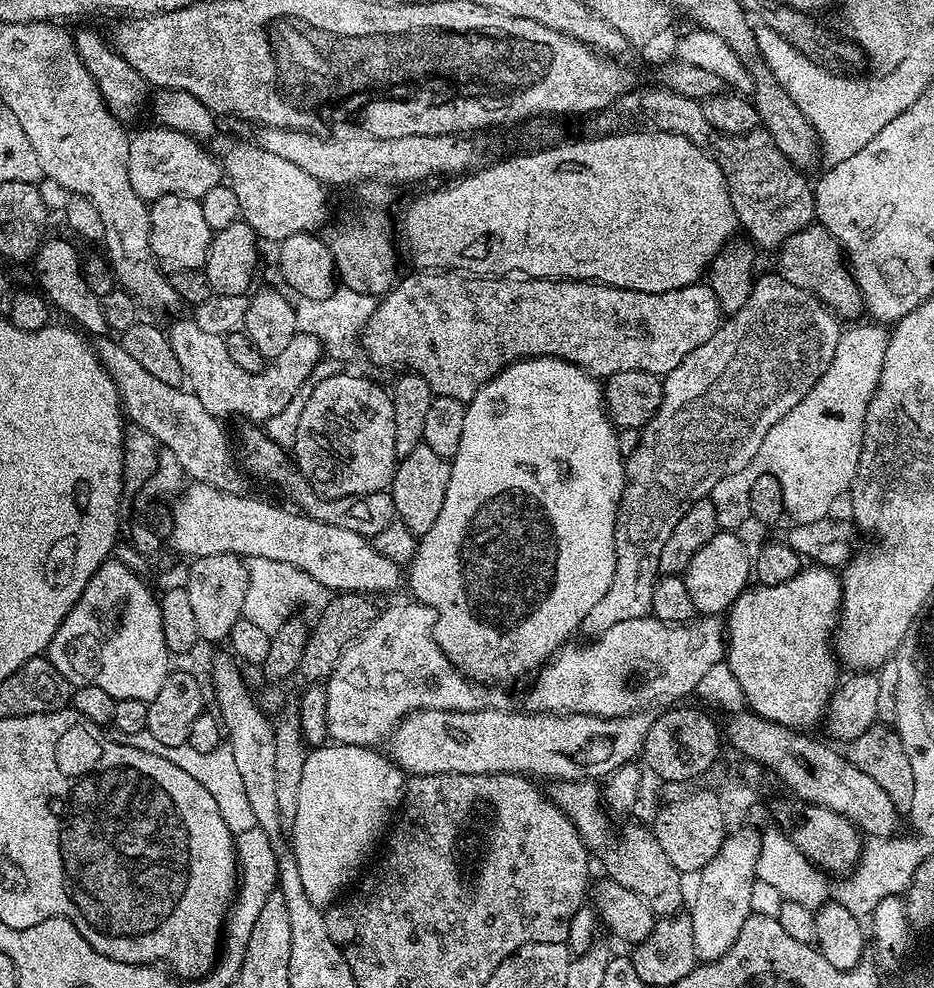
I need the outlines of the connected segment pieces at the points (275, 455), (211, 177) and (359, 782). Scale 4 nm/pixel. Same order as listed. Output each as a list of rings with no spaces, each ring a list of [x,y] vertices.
[[[248,426],[244,432],[244,452],[248,455],[248,472],[249,477],[261,476],[268,484],[273,484],[276,488],[281,488],[290,499],[291,503],[303,515],[314,518],[318,522],[326,522],[330,526],[342,526],[342,530],[354,530],[354,534],[362,534],[369,538],[382,534],[382,530],[386,530],[386,526],[390,526],[397,519],[396,507],[394,506],[394,498],[391,491],[385,490],[383,492],[375,492],[374,494],[362,494],[361,496],[324,496],[321,492],[316,490],[316,486],[309,482],[303,476],[300,469],[296,467],[293,457],[284,453],[284,448],[280,444],[275,444],[266,433],[263,432],[263,427]]]
[[[151,127],[130,139],[130,186],[134,186],[134,194],[149,202],[166,194],[201,198],[222,184],[222,165],[201,141],[173,128]]]
[[[329,742],[313,747],[306,758],[306,766],[302,766],[302,786],[298,786],[298,814],[294,814],[290,822],[290,843],[298,862],[302,887],[310,902],[314,902],[314,906],[321,910],[337,903],[341,895],[340,888],[346,887],[352,879],[357,879],[356,871],[367,862],[376,843],[379,840],[381,843],[404,799],[405,772],[388,759],[383,751],[376,751],[380,750],[362,744]]]

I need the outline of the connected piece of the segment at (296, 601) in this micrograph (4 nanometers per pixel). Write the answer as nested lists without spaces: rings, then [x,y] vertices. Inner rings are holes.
[[[253,556],[247,561],[249,572],[249,586],[246,589],[246,598],[243,619],[254,622],[256,626],[262,626],[274,630],[285,622],[293,619],[296,612],[305,604],[308,608],[319,610],[330,599],[329,589],[322,587],[310,574],[290,566],[286,562],[274,562],[274,558],[260,558]]]

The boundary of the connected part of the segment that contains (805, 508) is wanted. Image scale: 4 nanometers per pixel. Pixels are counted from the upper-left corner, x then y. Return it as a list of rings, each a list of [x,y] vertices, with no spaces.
[[[867,323],[856,324],[853,328],[845,327],[841,331],[838,346],[834,349],[834,358],[822,378],[818,378],[810,394],[806,394],[806,398],[802,398],[802,402],[798,402],[798,406],[794,406],[790,414],[778,418],[778,422],[770,426],[766,438],[762,438],[762,446],[758,446],[760,456],[754,454],[756,464],[752,464],[752,472],[778,478],[778,483],[782,486],[784,511],[788,516],[793,516],[791,519],[795,523],[818,522],[823,516],[829,515],[836,499],[851,489],[856,477],[862,454],[866,410],[880,381],[889,338],[889,333],[879,323]]]

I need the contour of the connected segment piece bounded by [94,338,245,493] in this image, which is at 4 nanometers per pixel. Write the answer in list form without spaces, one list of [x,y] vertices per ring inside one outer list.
[[[100,338],[95,341],[96,355],[101,364],[114,378],[117,390],[120,391],[120,400],[127,419],[146,434],[154,434],[162,446],[168,447],[174,453],[174,458],[182,466],[185,477],[189,481],[200,484],[209,484],[227,492],[243,493],[245,477],[236,473],[236,464],[232,461],[232,448],[228,445],[228,436],[219,419],[198,402],[195,392],[187,387],[166,386],[148,373],[139,362],[126,354],[119,339]]]

